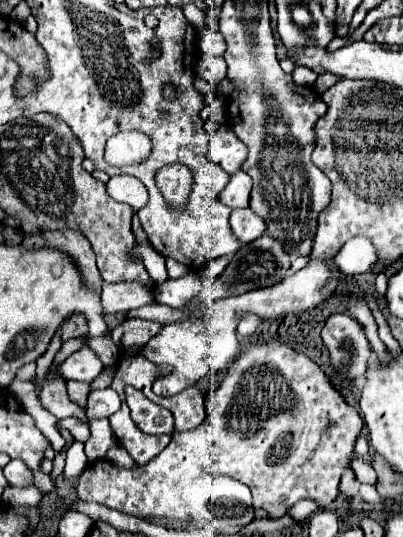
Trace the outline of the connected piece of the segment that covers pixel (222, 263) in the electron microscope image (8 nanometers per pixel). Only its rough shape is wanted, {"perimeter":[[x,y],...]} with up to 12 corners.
{"perimeter":[[227,257],[213,259],[199,273],[217,277],[227,267]]}

